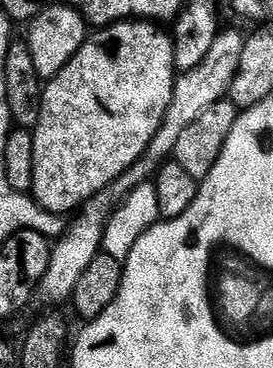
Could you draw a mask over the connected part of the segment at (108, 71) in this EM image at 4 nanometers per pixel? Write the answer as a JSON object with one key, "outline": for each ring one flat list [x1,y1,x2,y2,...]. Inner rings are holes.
{"outline":[[128,21,114,23,111,27,96,30,87,42,81,45,81,49,77,49,77,53,71,58,69,65,65,65,65,69,61,69,61,73,57,73,57,77,46,80,43,88,41,121,37,121,37,125,33,129,33,185,30,190,30,194,40,208,54,215,70,216,72,213,78,212,79,208,89,202,94,195,99,195,109,185,113,185,113,181,117,181,117,177,121,177,121,173,125,173,125,169,133,166,147,152,149,141,153,141,157,129,161,129,161,121,165,121,165,109,169,109,169,101,173,101,173,85,176,78,171,37,162,26,146,21]]}

